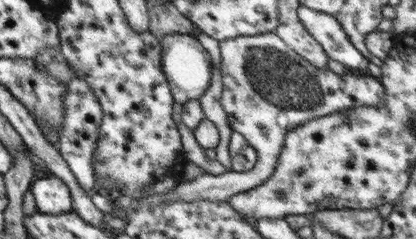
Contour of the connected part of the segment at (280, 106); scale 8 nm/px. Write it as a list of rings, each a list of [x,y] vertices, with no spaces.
[[[275,32],[239,35],[219,43],[223,91],[221,103],[230,127],[243,136],[257,153],[257,163],[249,171],[220,175],[203,174],[178,183],[167,193],[143,197],[139,204],[165,204],[167,200],[209,200],[225,202],[231,196],[252,190],[273,177],[285,135],[307,121],[349,109],[353,106],[379,106],[385,98],[385,87],[371,76],[335,74],[329,68],[317,68],[285,44]]]

